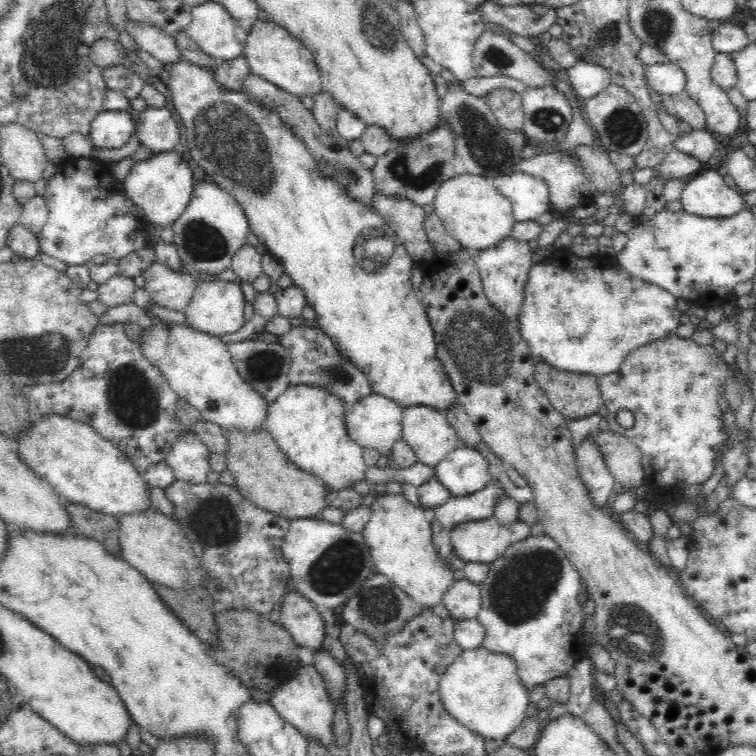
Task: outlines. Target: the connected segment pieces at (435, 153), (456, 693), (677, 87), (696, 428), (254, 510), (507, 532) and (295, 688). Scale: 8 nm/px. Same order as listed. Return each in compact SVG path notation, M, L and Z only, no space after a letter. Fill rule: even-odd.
M440 118L431 131L426 131L405 139L396 140L396 144L377 156L377 163L371 168L376 189L387 196L408 199L424 207L433 204L434 196L444 180L455 176L454 158L456 158L456 135L448 119Z
M483 646L462 651L440 679L441 702L458 723L484 739L504 741L527 718L529 689L518 675L516 661Z
M666 61L647 66L646 78L657 93L679 95L684 92L685 74L677 64Z
M670 335L630 352L618 372L597 377L603 404L607 406L605 417L610 430L627 436L641 452L644 484L651 489L652 504L663 500L671 502L671 496L681 493L685 486L694 482L705 482L710 478L716 452L727 437L721 430L722 413L718 400L725 394L729 366L712 345L699 345L691 338ZM620 410L630 410L634 415L635 420L631 428L622 427L618 423L616 414Z
M176 479L165 488L165 496L172 502L175 518L181 524L186 538L191 542L194 554L206 565L208 575L218 578L219 590L228 590L234 596L236 604L230 604L226 608L254 611L265 615L272 611L272 606L281 600L290 587L289 566L281 555L281 544L289 531L291 520L254 506L242 496L236 485L220 482L194 484L191 481Z
M494 515L482 520L458 524L450 530L453 548L458 553L459 558L462 558L465 562L480 563L491 563L498 560L498 557L502 556L512 543L524 540L529 534L530 525L525 521L516 518L515 521L504 525Z
M301 664L299 672L285 684L271 693L271 704L282 720L296 729L307 742L319 742L324 748L329 749L334 745L334 714L335 704L327 692L324 678L316 671L313 665Z

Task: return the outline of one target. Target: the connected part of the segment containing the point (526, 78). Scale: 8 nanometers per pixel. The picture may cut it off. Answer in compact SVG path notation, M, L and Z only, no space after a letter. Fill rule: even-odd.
M486 30L476 40L472 52L473 70L475 76L480 78L492 78L492 76L509 76L524 81L528 88L540 88L540 86L555 86L554 81L559 74L539 63L536 56L532 56L521 49L518 49L512 41L503 36L498 36Z

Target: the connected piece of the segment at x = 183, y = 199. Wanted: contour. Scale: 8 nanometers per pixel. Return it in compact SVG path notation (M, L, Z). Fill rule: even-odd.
M176 148L153 153L144 160L136 161L123 181L125 195L142 210L145 222L160 228L173 226L186 211L195 184L190 166Z

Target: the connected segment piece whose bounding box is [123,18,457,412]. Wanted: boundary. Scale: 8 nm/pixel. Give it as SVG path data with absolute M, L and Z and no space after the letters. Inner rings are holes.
M128 18L128 21L123 26L123 30L131 36L131 39L142 52L149 53L162 62L164 73L163 85L168 89L168 94L170 94L170 106L173 106L173 109L176 110L180 124L184 124L184 128L186 129L186 142L190 156L204 170L204 174L208 174L218 187L222 188L227 194L230 194L243 207L251 232L258 237L260 244L268 249L267 252L282 265L285 274L292 279L293 284L302 289L307 304L314 310L315 320L318 323L317 327L334 341L340 354L344 355L350 362L353 362L368 375L373 392L391 398L400 404L402 408L414 405L428 405L445 412L445 408L448 405L457 403L452 385L440 361L436 358L435 338L432 327L430 327L430 321L428 321L426 308L417 299L416 290L412 289L410 272L416 266L416 262L409 256L406 248L400 245L396 232L390 226L386 225L385 221L364 202L350 196L346 188L341 186L339 180L324 175L323 164L310 154L306 144L302 142L300 137L296 136L296 131L290 129L288 124L282 121L280 115L276 114L276 111L272 111L272 107L264 105L264 102L256 99L256 97L250 95L244 89L232 90L218 84L218 81L214 78L215 69L180 60L182 56L178 54L173 36L170 33L166 33L164 29L148 22L142 24L136 23Z

